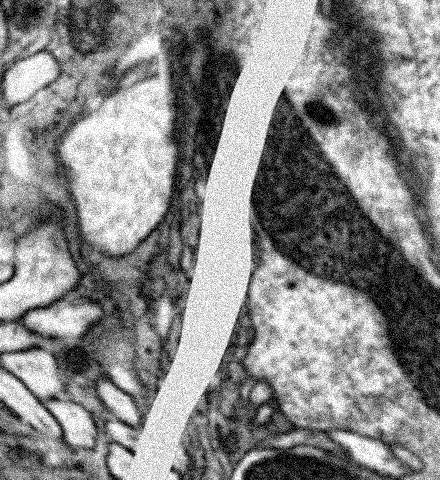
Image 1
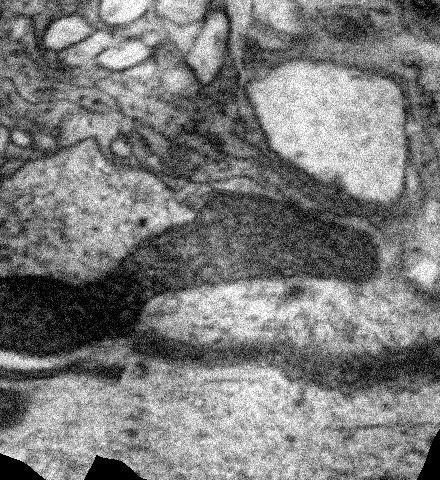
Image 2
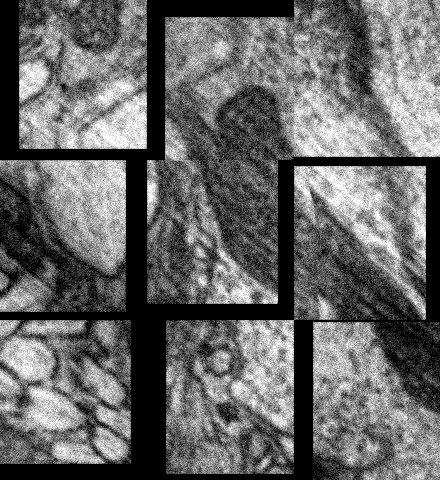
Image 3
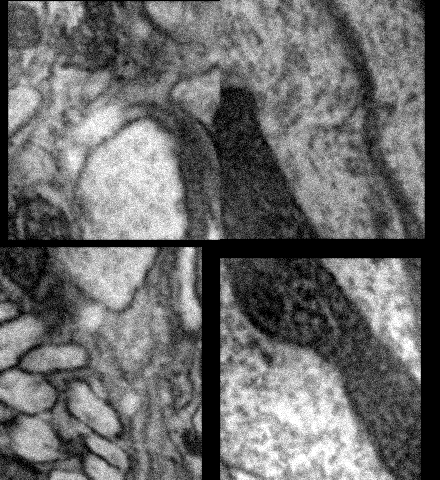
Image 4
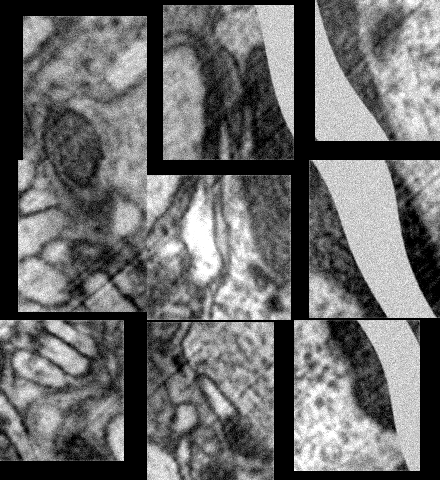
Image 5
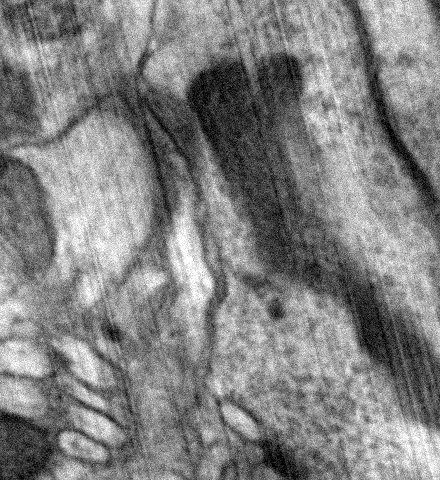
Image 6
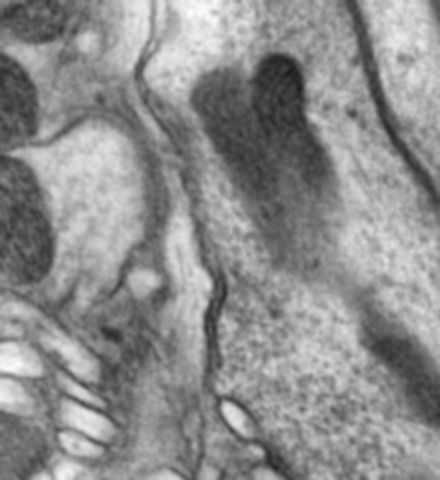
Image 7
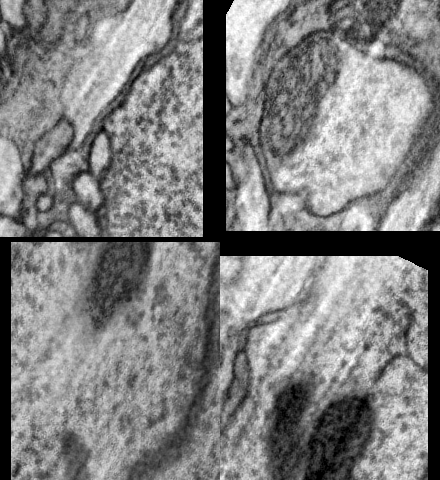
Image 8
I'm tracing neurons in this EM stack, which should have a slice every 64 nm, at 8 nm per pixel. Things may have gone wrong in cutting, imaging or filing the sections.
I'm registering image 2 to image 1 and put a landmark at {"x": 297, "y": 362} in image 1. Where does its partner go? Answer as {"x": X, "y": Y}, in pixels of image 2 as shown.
{"x": 69, "y": 194}

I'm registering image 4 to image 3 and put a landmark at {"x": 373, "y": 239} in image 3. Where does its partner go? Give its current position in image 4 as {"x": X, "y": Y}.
{"x": 381, "y": 308}

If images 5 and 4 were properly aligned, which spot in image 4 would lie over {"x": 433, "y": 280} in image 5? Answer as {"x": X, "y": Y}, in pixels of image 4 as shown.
{"x": 370, "y": 356}

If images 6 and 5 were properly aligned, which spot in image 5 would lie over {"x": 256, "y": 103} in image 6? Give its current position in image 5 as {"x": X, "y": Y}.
{"x": 357, "y": 46}

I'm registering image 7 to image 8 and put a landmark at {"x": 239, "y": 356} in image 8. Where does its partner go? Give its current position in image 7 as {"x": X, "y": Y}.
{"x": 148, "y": 103}

